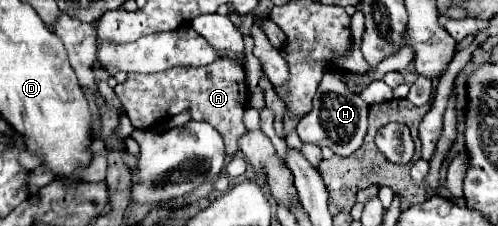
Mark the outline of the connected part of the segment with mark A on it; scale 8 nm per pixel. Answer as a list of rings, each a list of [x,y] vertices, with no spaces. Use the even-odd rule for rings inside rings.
[[[219,58],[213,64],[201,68],[177,66],[155,74],[133,72],[127,74],[127,80],[123,84],[115,86],[115,94],[121,100],[131,124],[139,130],[151,128],[161,120],[167,120],[183,110],[189,110],[193,120],[209,122],[221,134],[225,142],[225,152],[229,156],[237,154],[239,138],[247,132],[243,124],[243,112],[247,106],[245,70],[241,64],[235,64],[227,58]],[[207,74],[211,74],[211,78],[207,78]]]

